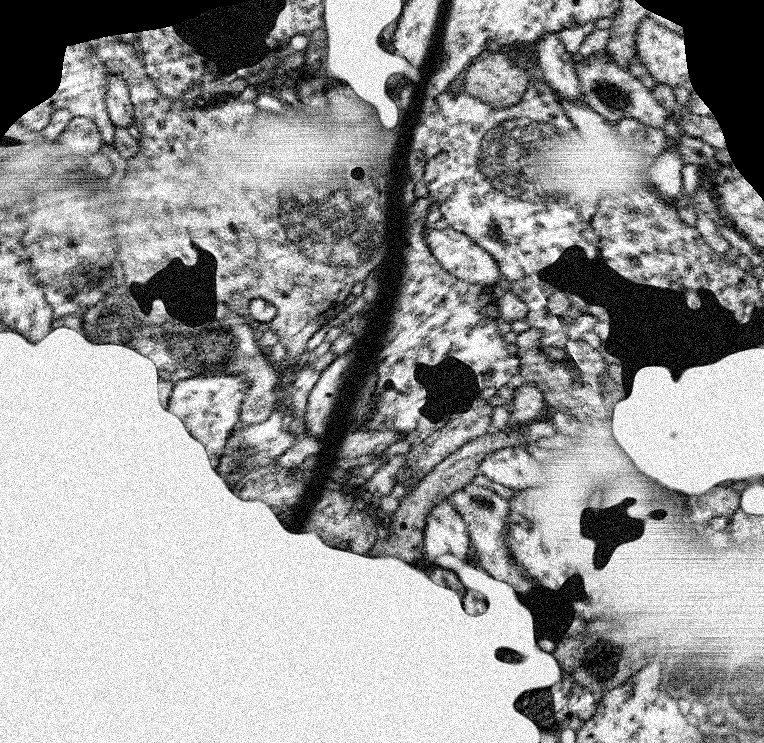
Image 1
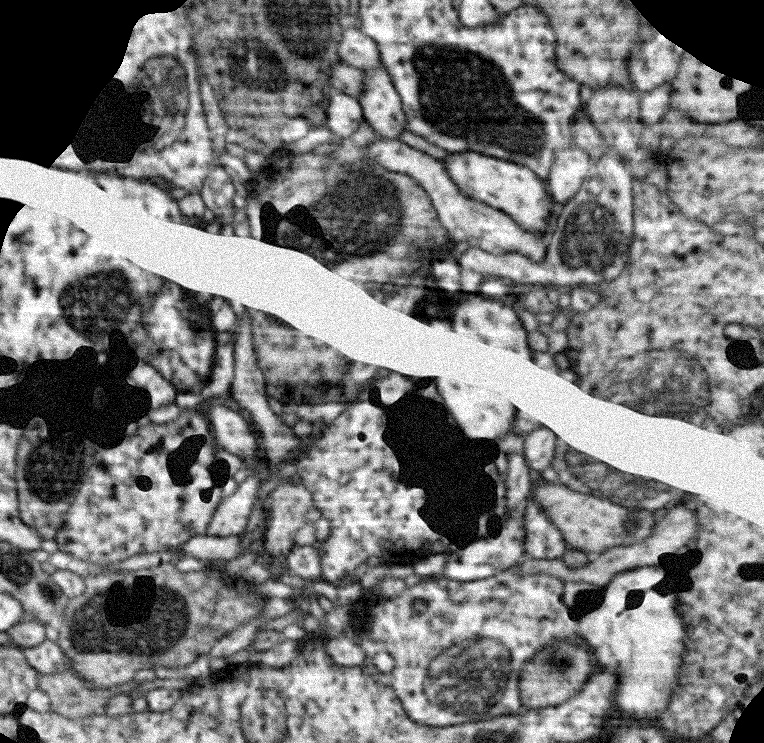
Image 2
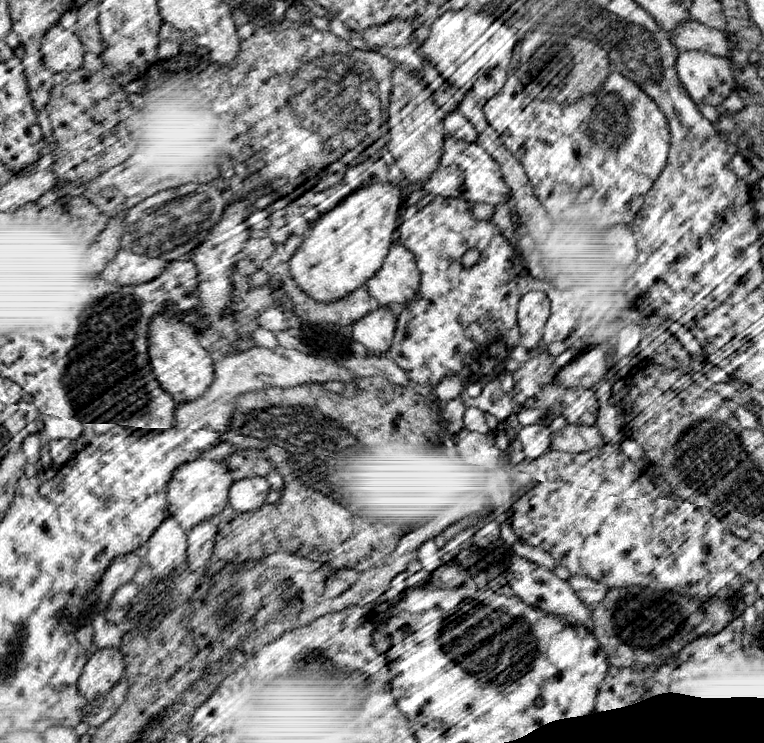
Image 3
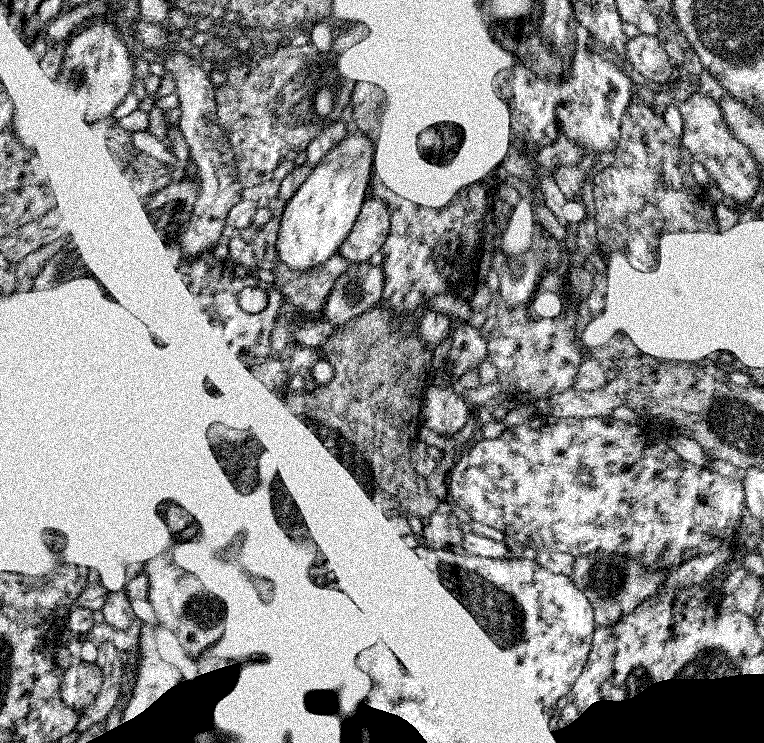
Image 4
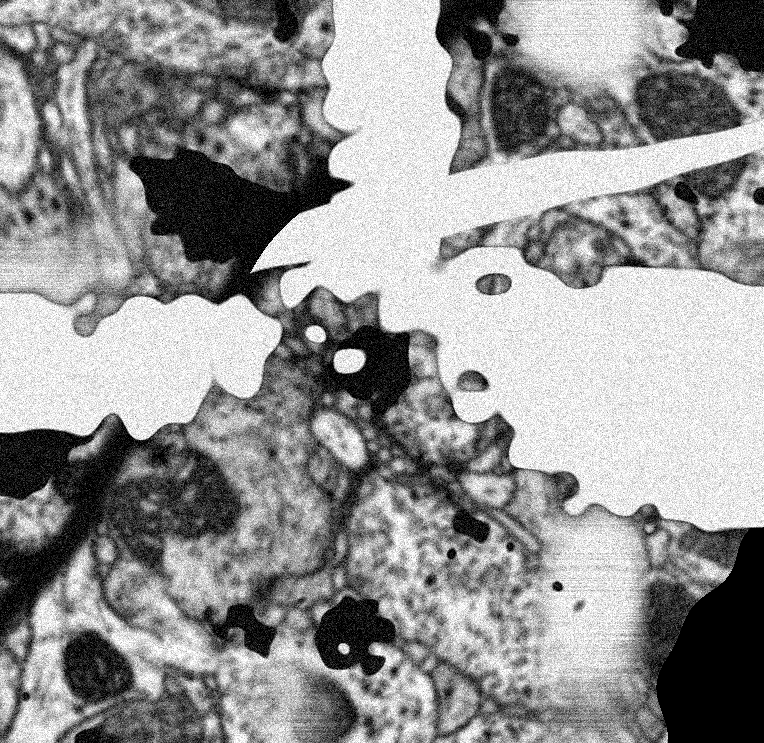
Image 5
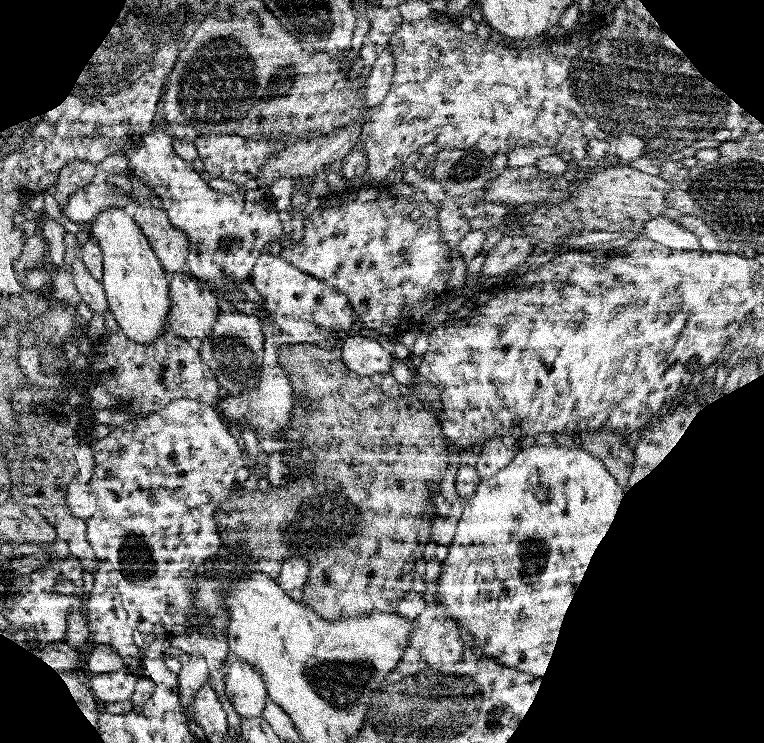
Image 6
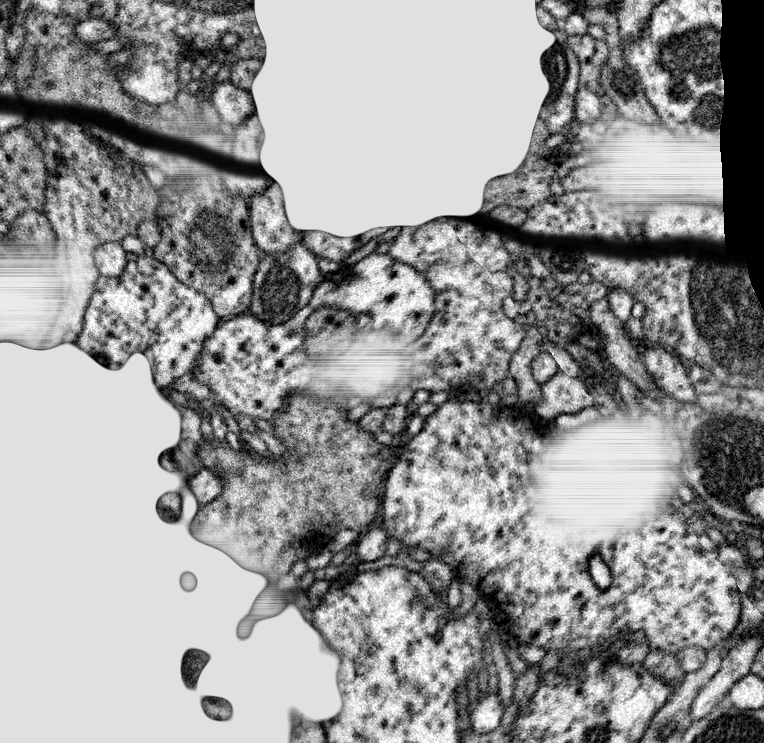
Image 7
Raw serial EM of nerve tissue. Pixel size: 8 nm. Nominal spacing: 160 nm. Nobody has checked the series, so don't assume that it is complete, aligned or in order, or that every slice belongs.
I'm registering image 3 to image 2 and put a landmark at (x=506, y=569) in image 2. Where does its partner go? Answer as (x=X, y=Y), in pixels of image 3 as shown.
(x=496, y=156)

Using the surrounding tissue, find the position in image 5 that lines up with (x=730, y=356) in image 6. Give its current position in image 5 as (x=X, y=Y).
(x=559, y=735)

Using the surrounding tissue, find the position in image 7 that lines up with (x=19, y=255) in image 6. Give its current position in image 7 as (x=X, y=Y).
(x=151, y=108)

